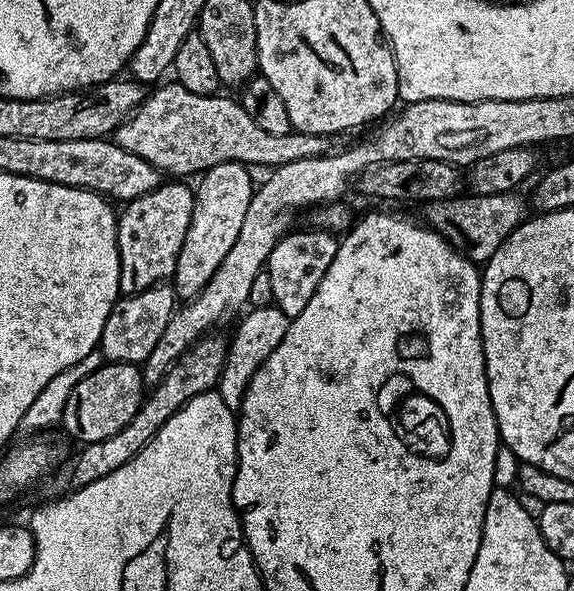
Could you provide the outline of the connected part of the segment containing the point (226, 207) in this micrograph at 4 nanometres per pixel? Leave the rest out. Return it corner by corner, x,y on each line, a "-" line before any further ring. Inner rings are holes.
221,162
197,179
192,220
188,224
172,279
174,293
179,299
195,298
208,280
212,280
216,268
220,268
220,260
228,256
232,244
236,244
236,236
240,236
240,227
244,225
244,216
256,189
256,182
250,179
249,173
251,171
243,163

